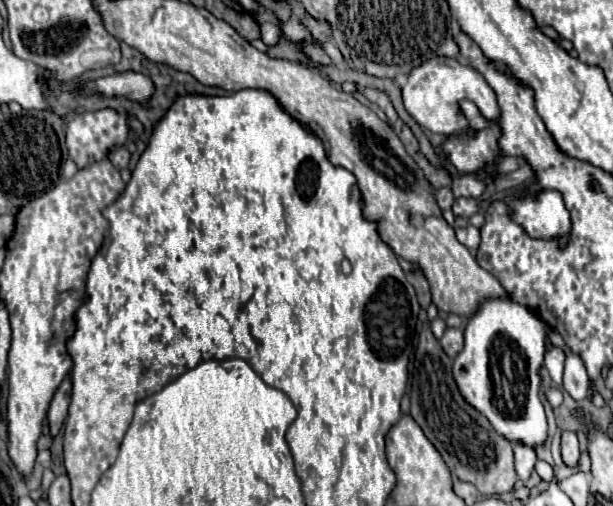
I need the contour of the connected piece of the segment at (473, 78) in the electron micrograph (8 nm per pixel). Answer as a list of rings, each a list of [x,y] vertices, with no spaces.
[[[431,58],[409,72],[409,84],[403,86],[403,104],[415,122],[435,134],[455,134],[467,128],[467,120],[459,118],[457,102],[461,98],[471,100],[487,120],[499,120],[499,106],[493,88],[471,66],[461,64],[455,58]]]

